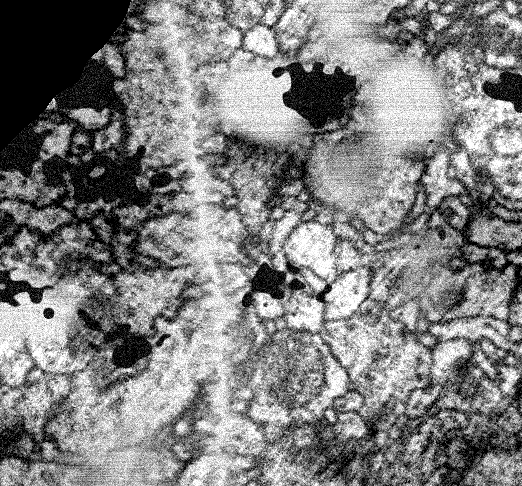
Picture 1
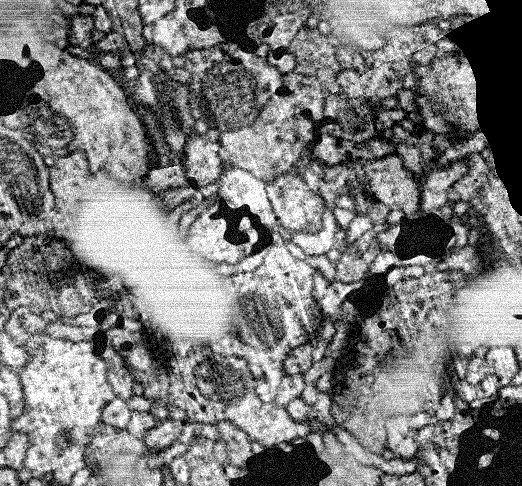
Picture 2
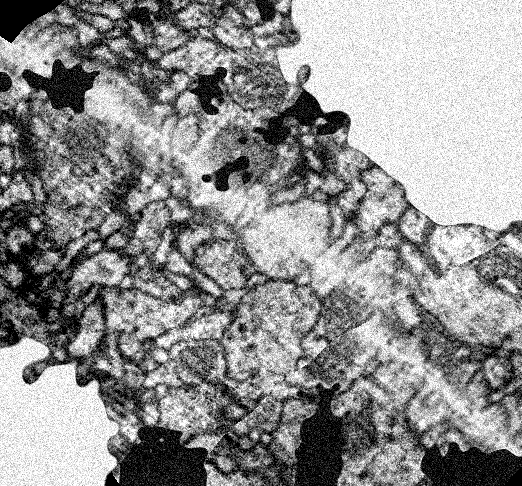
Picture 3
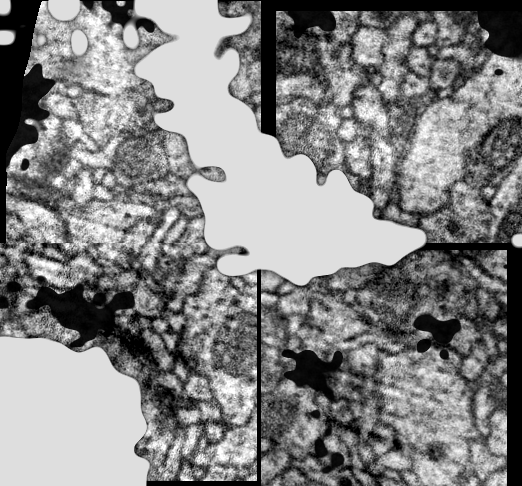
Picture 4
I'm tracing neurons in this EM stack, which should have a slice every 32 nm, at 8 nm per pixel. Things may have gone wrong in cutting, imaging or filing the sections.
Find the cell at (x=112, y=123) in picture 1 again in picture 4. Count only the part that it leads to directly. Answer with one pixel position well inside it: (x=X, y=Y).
(x=483, y=402)

